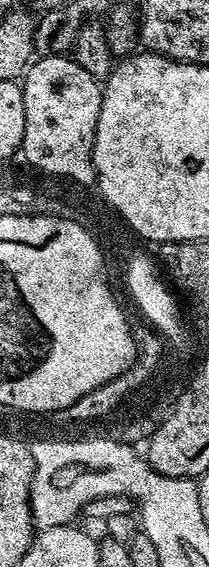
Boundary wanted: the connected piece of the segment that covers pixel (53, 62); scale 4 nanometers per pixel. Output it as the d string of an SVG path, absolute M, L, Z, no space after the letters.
M46 55L37 58L29 66L22 79L24 88L24 112L26 125L24 126L24 142L22 155L33 168L51 168L51 171L72 174L76 179L96 183L96 167L92 163L92 146L96 140L96 126L100 112L101 84L94 76L82 69L72 57L63 55Z

